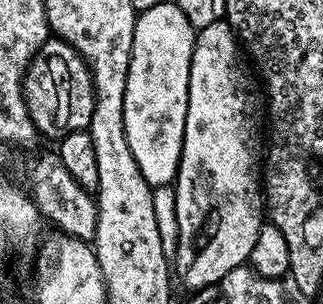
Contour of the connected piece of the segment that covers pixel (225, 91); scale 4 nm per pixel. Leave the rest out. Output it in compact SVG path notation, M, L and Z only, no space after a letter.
M220 21L220 23L208 23L203 28L202 26L196 33L196 44L194 45L194 53L192 54L192 64L190 65L190 89L188 90L188 108L186 109L186 129L184 130L184 145L182 147L182 153L180 154L180 168L176 170L176 177L174 180L174 190L176 193L176 254L174 256L174 275L181 279L188 287L212 287L215 288L219 284L221 279L226 277L226 273L230 273L230 269L235 267L242 267L248 263L250 253L254 249L254 241L258 241L258 233L260 232L260 224L265 222L266 219L266 200L262 190L262 171L258 166L258 155L256 159L256 127L252 124L252 114L256 111L256 103L252 100L252 95L248 92L248 75L244 72L244 67L240 64L240 55L242 59L242 51L238 46L238 40L236 38L236 32L228 26L227 22Z

